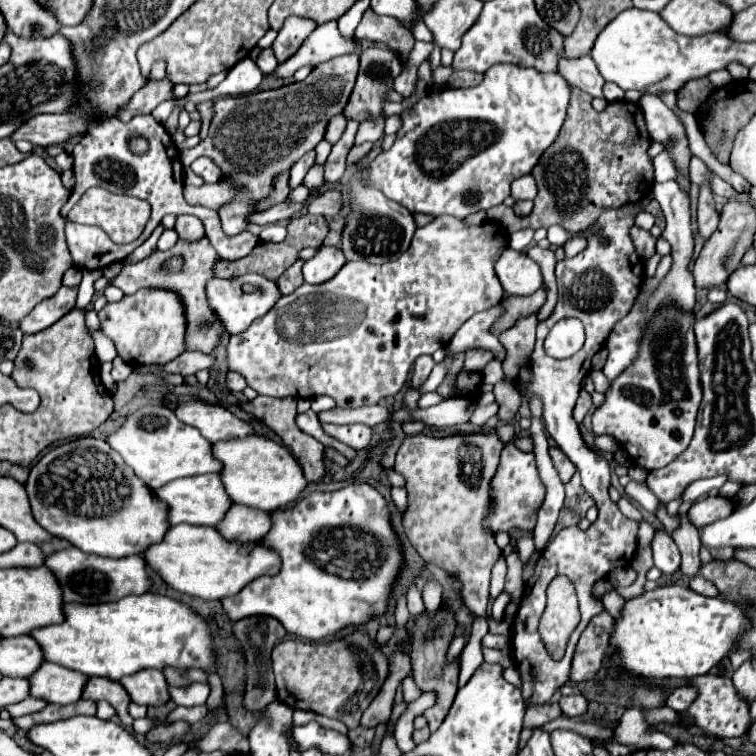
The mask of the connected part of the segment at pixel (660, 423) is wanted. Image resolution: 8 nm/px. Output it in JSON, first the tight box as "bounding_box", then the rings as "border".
{"bounding_box":[593,304,701,470],"border":[[[673,304],[651,310],[651,316],[645,316],[637,358],[611,382],[609,390],[605,392],[605,402],[593,412],[593,434],[613,436],[629,454],[631,462],[645,470],[665,468],[679,454],[683,454],[691,442],[697,410],[701,404],[697,342],[693,332],[695,320],[695,314],[685,312]]]}

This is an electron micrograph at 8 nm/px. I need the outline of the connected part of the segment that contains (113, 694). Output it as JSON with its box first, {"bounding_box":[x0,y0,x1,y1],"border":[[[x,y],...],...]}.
{"bounding_box":[83,678,133,726],"border":[[[89,678],[83,698],[93,700],[93,702],[101,702],[107,700],[119,714],[121,722],[125,726],[131,726],[133,718],[129,714],[129,704],[131,704],[131,696],[127,694],[127,690],[115,682],[115,680],[105,680],[105,678]]]}

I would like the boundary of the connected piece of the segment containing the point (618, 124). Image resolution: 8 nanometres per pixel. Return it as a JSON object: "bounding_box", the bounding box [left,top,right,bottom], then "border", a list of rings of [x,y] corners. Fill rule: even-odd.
{"bounding_box":[487,88,653,232],"border":[[[573,88],[573,98],[567,108],[567,120],[561,128],[561,136],[555,144],[541,156],[537,170],[531,172],[539,186],[539,194],[535,198],[535,208],[527,218],[517,218],[505,206],[497,206],[487,210],[489,218],[501,220],[507,232],[517,232],[521,228],[549,228],[553,224],[563,226],[565,230],[579,232],[593,224],[593,216],[601,208],[619,208],[621,204],[633,204],[643,200],[653,186],[653,162],[647,156],[647,148],[651,144],[649,132],[645,128],[645,118],[641,116],[641,108],[631,102],[609,102],[605,112],[597,112],[591,106],[591,96]],[[571,152],[577,152],[579,162],[583,164],[583,172],[577,174],[571,168]],[[571,184],[579,186],[579,202],[571,208]]]}

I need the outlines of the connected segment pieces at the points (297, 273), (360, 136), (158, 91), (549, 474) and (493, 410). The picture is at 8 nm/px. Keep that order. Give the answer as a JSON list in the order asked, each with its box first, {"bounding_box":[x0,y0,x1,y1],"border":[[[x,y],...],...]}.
[{"bounding_box":[277,260,303,294],"border":[[[297,260],[297,262],[277,280],[277,286],[281,288],[283,294],[291,294],[291,292],[295,292],[295,290],[303,284],[301,266],[303,266],[303,260]]]},{"bounding_box":[355,118,383,146],"border":[[[383,118],[381,120],[369,120],[369,122],[361,122],[357,136],[355,136],[355,146],[361,146],[363,142],[377,142],[383,134]]]},{"bounding_box":[115,78,173,122],"border":[[[163,78],[161,82],[147,80],[147,84],[125,106],[121,106],[115,116],[121,122],[129,122],[137,114],[151,114],[151,110],[157,104],[171,98],[171,88],[173,88],[173,84],[167,78]]]},{"bounding_box":[529,396,565,552],"border":[[[537,396],[529,398],[529,408],[531,408],[531,438],[535,442],[535,458],[537,458],[537,468],[541,474],[541,480],[547,488],[547,496],[545,502],[539,510],[539,520],[537,526],[533,530],[533,538],[535,538],[535,548],[541,552],[545,548],[545,544],[549,542],[549,536],[555,528],[557,516],[563,508],[563,500],[565,500],[565,486],[559,480],[551,458],[547,454],[547,438],[545,438],[545,430],[543,430],[543,414],[541,414],[541,400]]]},{"bounding_box":[473,402,499,426],"border":[[[493,402],[493,404],[489,404],[489,406],[479,406],[477,408],[477,412],[473,414],[473,424],[477,424],[477,426],[483,426],[491,416],[495,416],[497,414],[497,410],[499,410],[499,404],[497,402]]]}]

